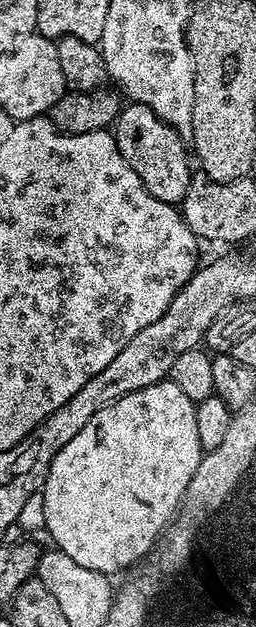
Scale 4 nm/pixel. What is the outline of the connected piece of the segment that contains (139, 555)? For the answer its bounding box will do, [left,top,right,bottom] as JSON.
[42,382,202,574]

